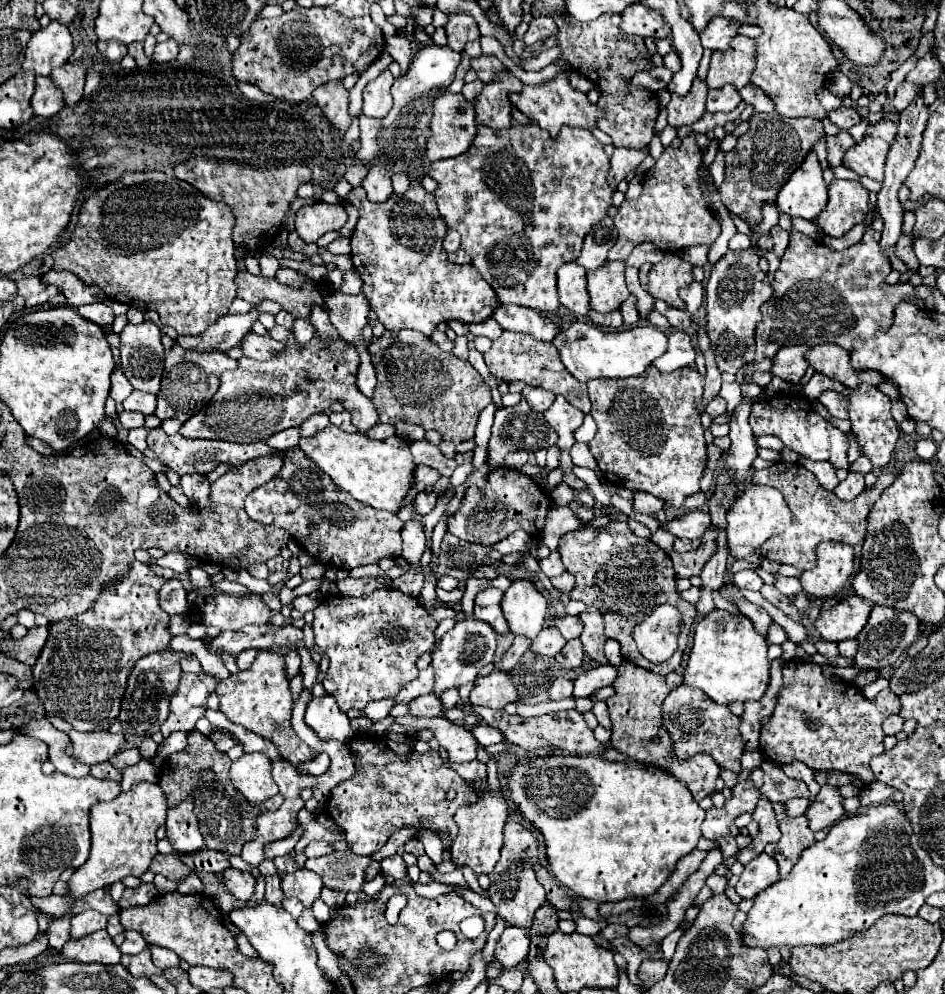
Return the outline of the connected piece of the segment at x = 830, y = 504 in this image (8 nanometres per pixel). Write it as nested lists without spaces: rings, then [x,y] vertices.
[[[776,462],[770,468],[756,470],[752,474],[752,484],[764,484],[764,486],[772,486],[780,490],[792,512],[792,530],[772,536],[768,542],[760,546],[760,554],[780,564],[786,562],[786,564],[798,566],[800,570],[812,570],[816,566],[816,548],[820,542],[834,540],[834,542],[844,542],[850,546],[860,544],[866,536],[866,516],[874,500],[882,494],[884,488],[888,488],[888,484],[896,480],[896,476],[898,474],[894,474],[892,470],[882,470],[878,476],[878,482],[872,488],[866,488],[864,492],[860,492],[856,500],[844,502],[844,500],[838,500],[834,492],[824,490],[820,482],[816,480],[816,476],[810,470],[806,470],[802,464]]]

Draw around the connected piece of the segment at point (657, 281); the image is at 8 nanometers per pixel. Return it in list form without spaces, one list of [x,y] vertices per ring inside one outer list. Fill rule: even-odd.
[[[666,252],[664,260],[654,264],[648,272],[648,292],[674,308],[686,308],[684,300],[678,296],[678,290],[690,286],[692,282],[692,264],[674,252]]]

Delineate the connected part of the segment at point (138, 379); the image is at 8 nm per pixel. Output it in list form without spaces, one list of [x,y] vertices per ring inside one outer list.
[[[154,322],[128,324],[122,334],[122,368],[124,376],[136,390],[156,394],[164,370],[164,346],[160,342],[160,328]]]

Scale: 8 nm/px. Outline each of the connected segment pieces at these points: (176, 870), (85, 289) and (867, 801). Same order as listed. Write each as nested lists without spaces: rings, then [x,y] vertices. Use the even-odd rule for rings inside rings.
[[[170,852],[170,854],[156,854],[152,864],[150,864],[150,870],[156,872],[156,874],[162,874],[174,882],[180,882],[184,880],[192,870],[176,856],[176,852]]]
[[[50,270],[48,274],[42,276],[42,280],[44,280],[44,284],[54,284],[60,290],[60,294],[50,300],[54,306],[78,308],[82,304],[102,302],[106,298],[106,294],[104,294],[104,290],[100,286],[88,286],[72,272]]]
[[[872,782],[872,784],[862,788],[860,802],[862,802],[862,806],[876,806],[876,804],[882,804],[882,802],[890,800],[892,794],[894,794],[892,786],[886,786],[886,784],[880,784],[880,782]]]

